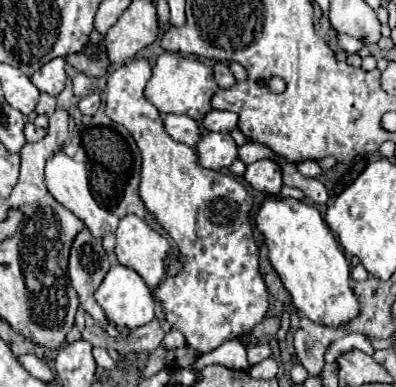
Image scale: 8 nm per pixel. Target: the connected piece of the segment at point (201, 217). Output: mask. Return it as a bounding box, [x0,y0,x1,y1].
[106,59,268,353]

